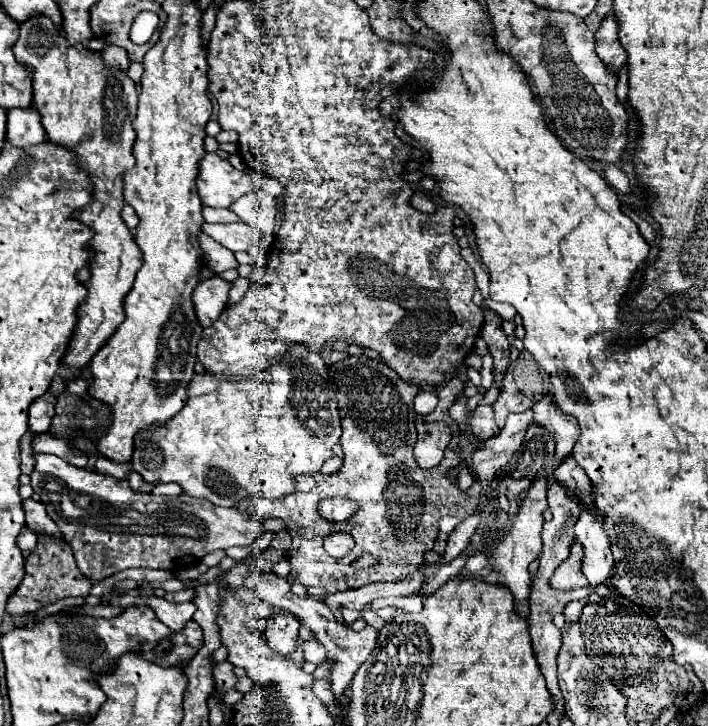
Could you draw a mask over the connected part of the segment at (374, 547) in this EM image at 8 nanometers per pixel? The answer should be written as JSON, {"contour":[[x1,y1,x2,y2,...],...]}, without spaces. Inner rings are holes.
{"contour":[[366,354,348,356,342,362,336,362,328,368,332,390,336,392,338,410,342,418,342,438,344,448,344,466,334,474,306,474,296,476,294,492,276,500,270,498,244,498,236,504,238,510,256,514,260,518,280,518,286,522,292,536,292,548,288,550,292,572,288,582,300,582,306,586,308,596,328,596,340,590,360,588,368,582,398,582,408,574,416,572,424,564,422,554,432,550,438,538,438,522,442,516,450,514,458,520,464,520,478,506,480,490,478,486,468,492,460,492,458,486,450,484,446,472,450,466,460,462,454,451,459,444,460,430,448,416,448,408,454,398,462,392,464,382,452,378,438,392,438,406,434,414,428,414,426,420,450,420,452,439,444,453,444,458,436,468,424,470,416,464,412,448,416,444,416,412,412,408,412,398,418,394,416,384,404,382,400,376,394,378,394,370,384,362,368,358],[326,496,344,496,358,504,358,510,346,522,328,522,320,518,318,504],[332,532,352,534,356,546,352,554,344,558,332,558,324,552,322,542],[362,554,374,554,380,564,376,570,350,570,352,560]]}

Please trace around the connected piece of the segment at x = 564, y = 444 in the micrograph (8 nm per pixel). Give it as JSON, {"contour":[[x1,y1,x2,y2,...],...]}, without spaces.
{"contour":[[546,394,534,408,534,420,542,424,554,438,556,438,556,460,562,460,562,456,568,456,576,444,576,438,580,436,578,424,574,416,564,414,556,402,554,396]]}

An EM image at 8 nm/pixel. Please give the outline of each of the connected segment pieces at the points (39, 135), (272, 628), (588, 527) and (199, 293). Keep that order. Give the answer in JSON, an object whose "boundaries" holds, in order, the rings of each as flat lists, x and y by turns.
{"boundaries":[[[34,104,28,108,10,108,8,110,8,130,6,138,12,140,12,144,26,148,30,144,38,144,46,138,40,112]],[[288,610,274,612,268,618,268,626,266,626,268,646,278,654,288,656,292,652,292,648,296,648,298,628,300,628,300,622]],[[582,508,580,512,580,520,576,522,576,540,584,546,584,560,582,560,582,572,588,578,588,582,592,586,604,584,610,576,612,576,612,568,614,568,614,558,612,558,612,550,610,550,610,538,604,530,604,514,598,512,596,508]],[[218,274,210,276,208,280,202,280,194,292,194,304,196,304,196,316,200,320,200,326,212,326,222,310,228,304,228,292,232,284,220,278]]]}

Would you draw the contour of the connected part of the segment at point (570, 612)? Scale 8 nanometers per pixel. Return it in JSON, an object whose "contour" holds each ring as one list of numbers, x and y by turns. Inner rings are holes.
{"contour":[[589,599,574,600,569,602,563,612,566,618,565,627,568,627,568,624,577,621,580,618,583,607,589,603]]}

